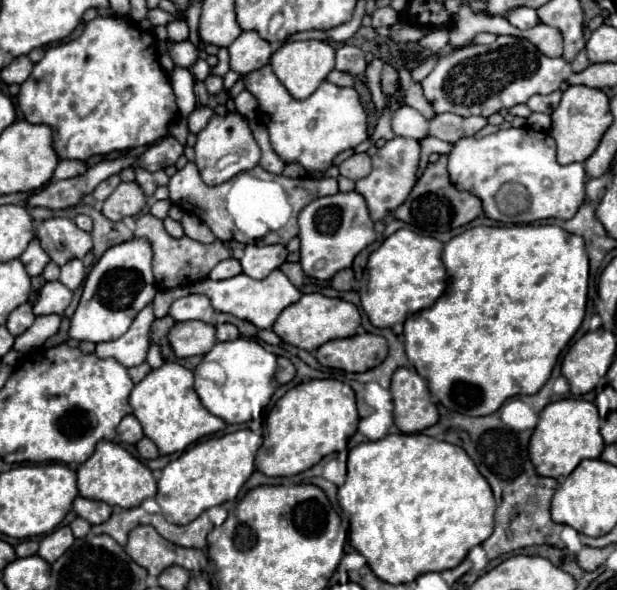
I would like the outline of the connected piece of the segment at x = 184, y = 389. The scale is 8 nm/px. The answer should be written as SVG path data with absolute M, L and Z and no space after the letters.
M164 362L164 366L152 370L142 382L138 382L130 394L130 406L134 416L142 424L144 436L148 436L160 450L160 454L174 454L186 450L190 444L204 436L216 434L226 428L224 420L210 414L194 392L194 374L178 362Z

